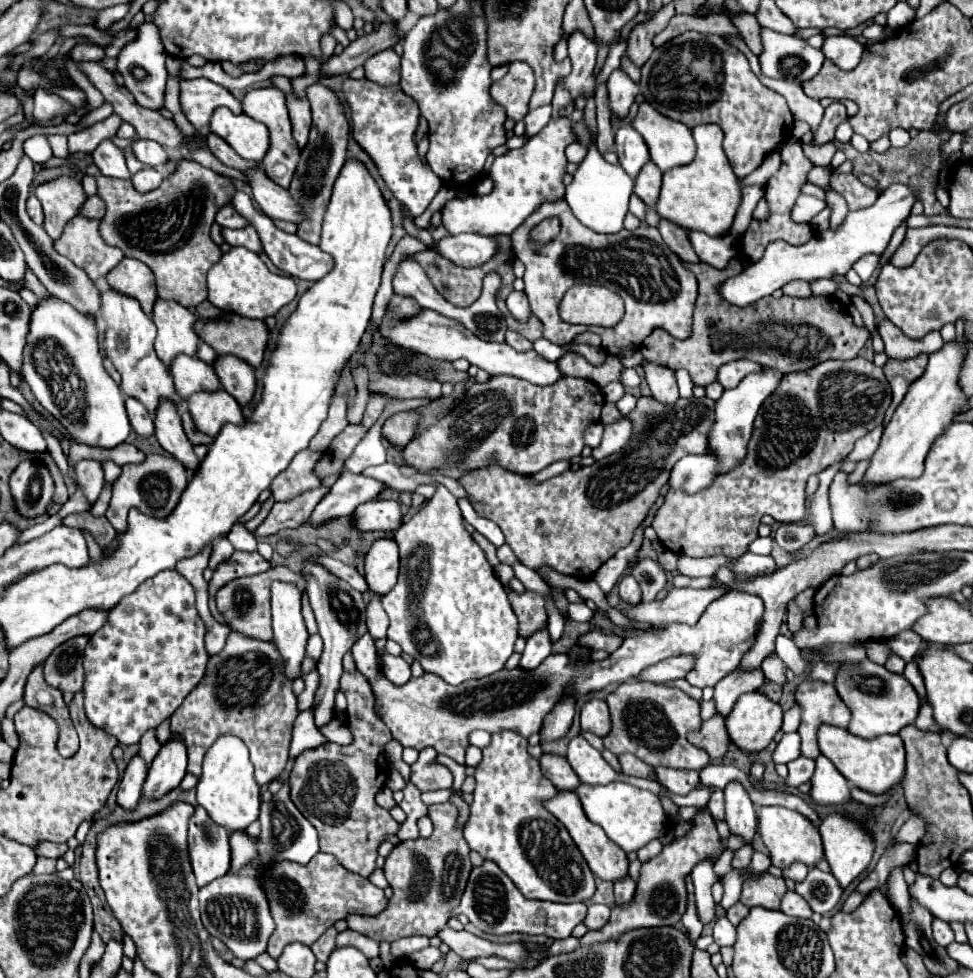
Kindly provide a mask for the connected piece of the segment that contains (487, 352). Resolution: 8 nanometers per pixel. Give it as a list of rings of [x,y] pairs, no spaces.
[[[420,308],[418,314],[414,314],[410,318],[404,318],[404,320],[396,318],[392,312],[386,310],[378,332],[384,338],[390,338],[390,342],[400,344],[400,346],[410,348],[410,350],[416,350],[420,354],[426,354],[428,358],[434,358],[434,360],[454,362],[458,358],[466,358],[470,364],[486,370],[490,376],[512,375],[532,382],[532,384],[540,384],[540,386],[554,384],[558,378],[562,378],[556,364],[544,360],[538,352],[534,352],[534,350],[516,352],[506,342],[490,344],[490,342],[474,336],[460,322],[456,322],[452,318],[446,318],[446,316],[442,316],[442,314],[438,314],[438,312],[430,310],[430,308]]]

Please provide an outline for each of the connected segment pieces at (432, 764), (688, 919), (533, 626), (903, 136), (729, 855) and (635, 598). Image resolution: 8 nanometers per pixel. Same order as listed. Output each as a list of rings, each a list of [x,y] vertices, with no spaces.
[[[426,748],[420,752],[420,758],[410,766],[412,776],[410,780],[418,786],[418,790],[438,790],[438,788],[450,788],[452,786],[452,772],[436,762],[436,750]]]
[[[686,876],[686,890],[688,890],[688,902],[686,902],[686,912],[682,916],[682,924],[686,926],[688,930],[688,936],[690,940],[698,940],[700,932],[702,932],[702,920],[698,916],[698,910],[696,910],[696,902],[694,902],[694,886],[692,886],[692,880],[690,876]]]
[[[528,590],[526,594],[508,594],[508,600],[520,622],[520,636],[530,636],[530,632],[536,632],[538,628],[542,628],[542,624],[548,622],[542,596]]]
[[[894,128],[894,130],[890,132],[890,144],[892,144],[892,146],[906,146],[908,142],[910,142],[910,134],[908,134],[906,130]]]
[[[726,848],[726,850],[720,854],[720,858],[716,860],[716,864],[714,864],[714,870],[716,870],[716,874],[718,874],[720,878],[732,870],[732,860],[734,860],[734,850],[728,850],[728,848]]]
[[[626,574],[620,584],[618,584],[618,590],[620,590],[620,598],[624,602],[640,602],[640,588],[638,588],[638,582],[634,580],[632,574]]]

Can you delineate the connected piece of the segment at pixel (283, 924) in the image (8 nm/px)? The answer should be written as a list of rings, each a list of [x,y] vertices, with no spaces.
[[[318,852],[308,864],[294,864],[288,860],[274,862],[260,874],[260,886],[268,898],[270,914],[274,918],[274,932],[268,940],[268,954],[278,958],[282,950],[292,942],[302,942],[310,946],[316,942],[326,928],[348,914],[378,914],[388,904],[384,892],[376,888],[368,878],[356,876],[346,870],[334,856]]]

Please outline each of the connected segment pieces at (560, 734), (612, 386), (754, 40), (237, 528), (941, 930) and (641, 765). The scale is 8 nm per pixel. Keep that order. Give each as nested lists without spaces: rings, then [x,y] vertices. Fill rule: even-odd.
[[[562,700],[562,704],[558,704],[558,708],[550,712],[550,716],[546,716],[540,728],[540,744],[564,738],[570,730],[572,716],[574,716],[574,700]]]
[[[610,382],[608,386],[602,388],[602,394],[604,394],[606,402],[618,402],[626,394],[626,390],[624,390],[624,386],[620,382]]]
[[[728,12],[728,16],[730,16],[732,24],[738,28],[740,36],[744,38],[744,42],[748,44],[750,52],[758,56],[758,52],[762,50],[760,36],[758,36],[758,32],[760,32],[758,20],[752,14],[748,14],[748,12]]]
[[[242,522],[234,524],[234,528],[228,534],[228,540],[232,542],[234,550],[246,550],[246,552],[254,552],[256,550],[256,538]]]
[[[936,918],[936,920],[932,922],[932,930],[934,930],[934,940],[936,940],[938,944],[948,946],[950,942],[954,942],[954,930],[952,930],[952,926],[950,926],[948,922]]]
[[[618,756],[620,764],[622,764],[622,772],[624,774],[630,774],[630,776],[640,776],[640,778],[646,778],[646,780],[652,780],[652,782],[658,782],[656,778],[656,772],[652,766],[648,766],[646,762],[638,760],[636,756]]]

